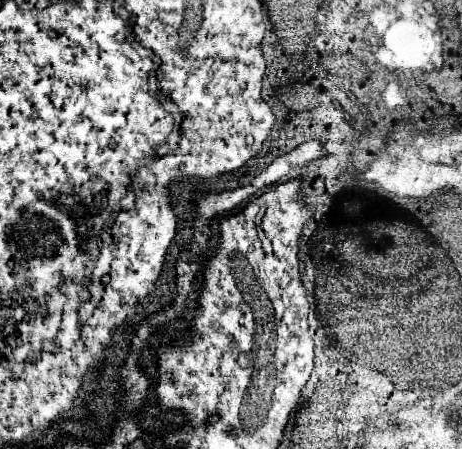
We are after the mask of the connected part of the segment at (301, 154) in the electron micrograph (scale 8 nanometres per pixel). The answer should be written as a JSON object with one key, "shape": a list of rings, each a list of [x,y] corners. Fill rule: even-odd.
{"shape":[[[307,141],[297,149],[293,149],[291,153],[293,153],[293,161],[299,161],[299,165],[307,165],[311,159],[325,155],[321,141]]]}

